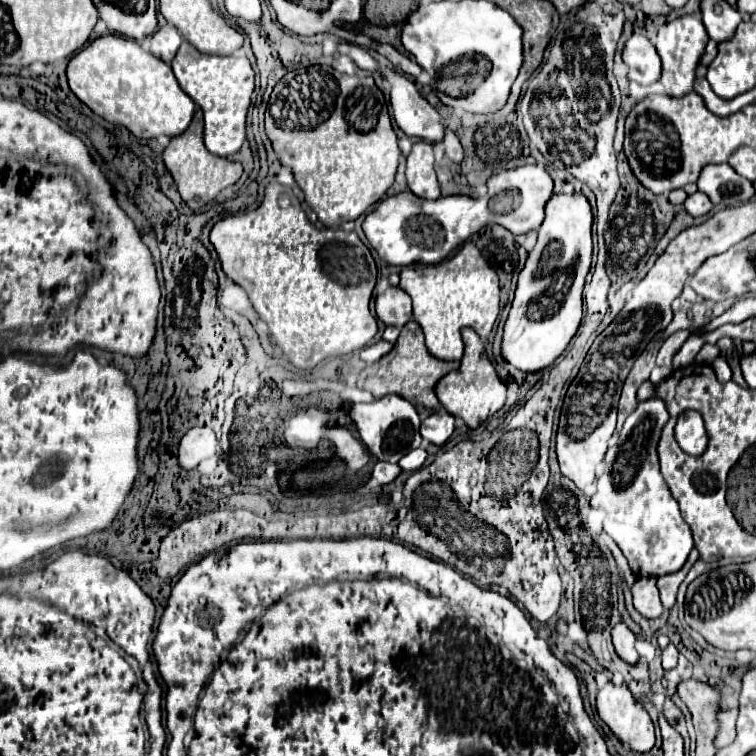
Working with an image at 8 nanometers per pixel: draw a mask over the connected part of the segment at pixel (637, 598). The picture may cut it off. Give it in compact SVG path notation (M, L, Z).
M638 577L632 585L634 595L634 607L648 619L656 619L662 613L662 603L656 587L654 577Z

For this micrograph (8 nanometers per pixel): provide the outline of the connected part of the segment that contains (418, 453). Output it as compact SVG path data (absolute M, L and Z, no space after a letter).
M418 447L412 453L408 453L404 459L400 459L398 465L402 467L402 471L418 471L424 465L424 461L426 461L426 451Z

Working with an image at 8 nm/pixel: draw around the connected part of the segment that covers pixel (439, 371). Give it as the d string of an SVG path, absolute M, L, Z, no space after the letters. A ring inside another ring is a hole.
M408 321L402 331L398 341L394 343L392 351L388 355L384 355L378 363L374 363L372 367L366 367L360 377L358 377L358 387L370 391L374 395L374 399L384 397L388 393L396 393L408 401L412 401L412 405L416 405L416 411L420 413L420 417L428 417L428 413L436 413L440 411L440 401L436 399L434 393L434 385L440 377L444 377L446 373L458 369L458 361L440 361L436 357L432 357L424 345L424 333L420 329L420 325L416 321Z

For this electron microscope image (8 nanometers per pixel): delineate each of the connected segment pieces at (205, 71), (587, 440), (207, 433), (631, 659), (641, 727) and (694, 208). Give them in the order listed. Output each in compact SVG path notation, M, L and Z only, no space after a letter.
M184 41L172 61L182 91L204 111L204 143L218 157L234 155L246 139L246 113L254 91L254 71L246 55L204 55Z
M610 409L608 415L598 423L598 427L588 433L584 439L574 439L570 433L558 437L558 463L564 477L574 481L578 489L588 487L596 479L596 467L604 459L608 449L608 439L616 427L616 409Z
M208 427L190 429L180 441L178 463L182 469L196 469L198 463L206 457L214 457L218 453L218 439Z
M618 623L614 629L612 629L612 643L616 647L616 653L622 661L630 663L630 665L636 665L640 661L640 655L634 647L636 643L636 635L624 625L624 623Z
M608 683L596 697L596 709L598 709L598 717L610 727L610 731L622 741L626 743L632 751L638 753L646 753L654 747L656 743L656 735L654 735L654 723L650 719L650 715L646 713L646 709L638 709L634 697L630 695L626 685L612 685Z
M696 191L694 195L690 195L690 197L684 201L684 207L686 207L686 211L688 211L692 217L700 217L700 215L706 215L706 213L712 209L712 201L708 199L706 193Z

